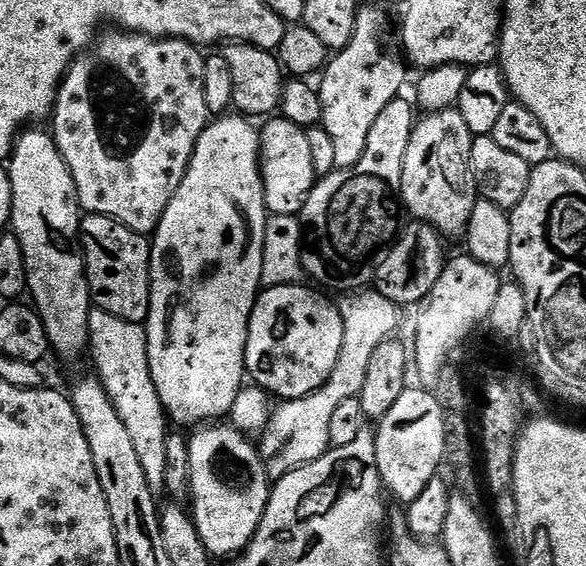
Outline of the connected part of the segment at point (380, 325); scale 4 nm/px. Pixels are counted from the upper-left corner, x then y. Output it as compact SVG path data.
M363 288L358 292L347 292L343 299L338 299L337 305L339 313L343 316L343 341L345 348L337 360L337 368L329 376L329 380L323 385L322 390L314 390L309 396L304 398L289 398L280 401L271 411L271 418L267 427L262 430L261 437L257 445L259 455L267 463L267 472L272 479L278 480L284 474L293 472L313 460L317 460L331 449L329 440L329 428L333 424L333 411L338 408L344 400L359 398L365 383L365 376L368 375L369 360L372 359L373 352L381 346L382 342L390 339L398 331L401 310L391 300L386 299L375 288Z

